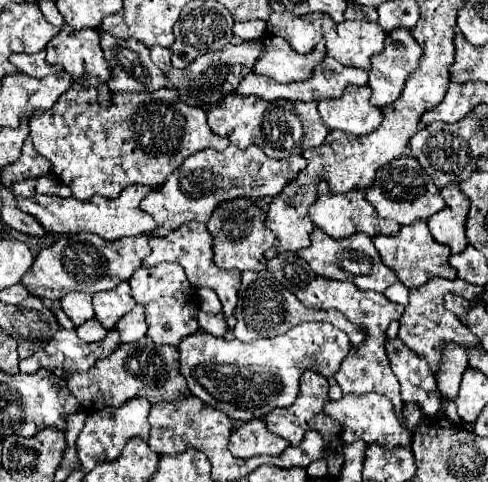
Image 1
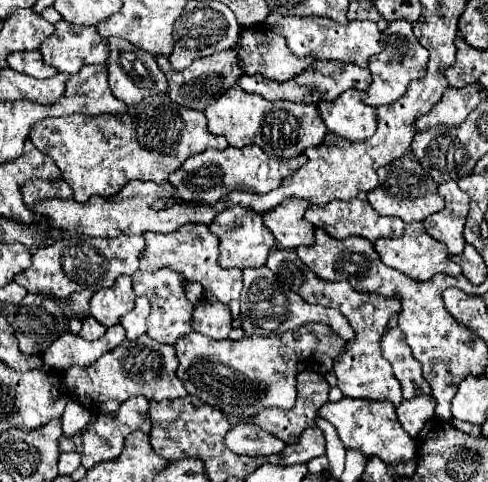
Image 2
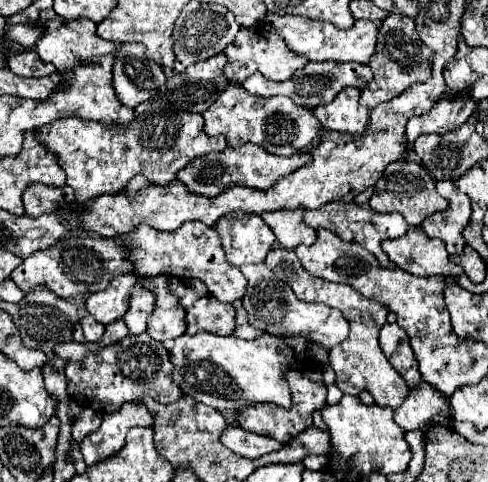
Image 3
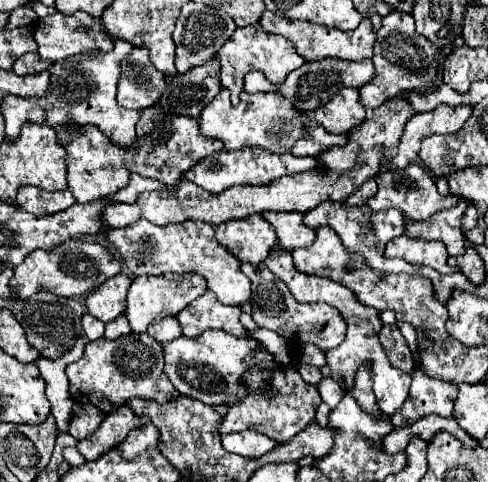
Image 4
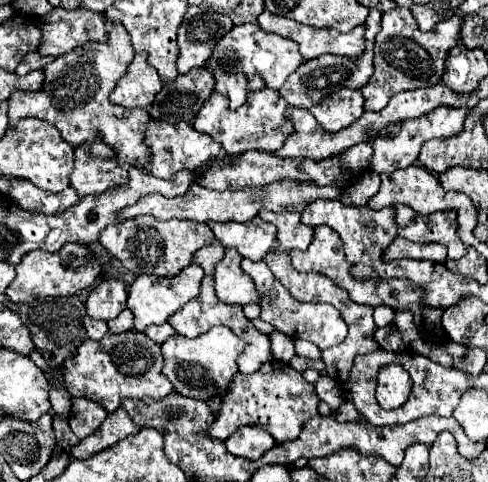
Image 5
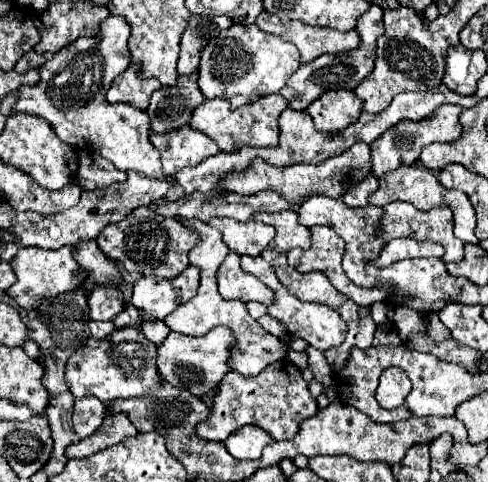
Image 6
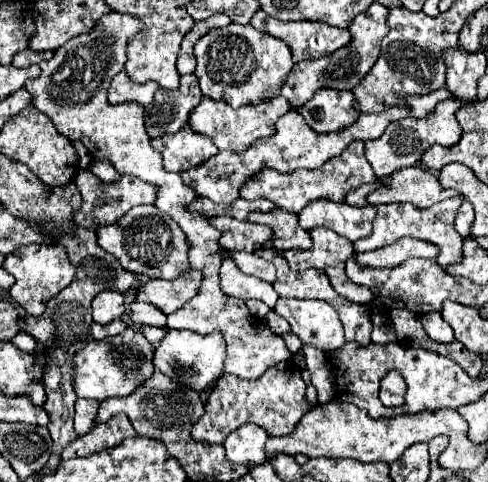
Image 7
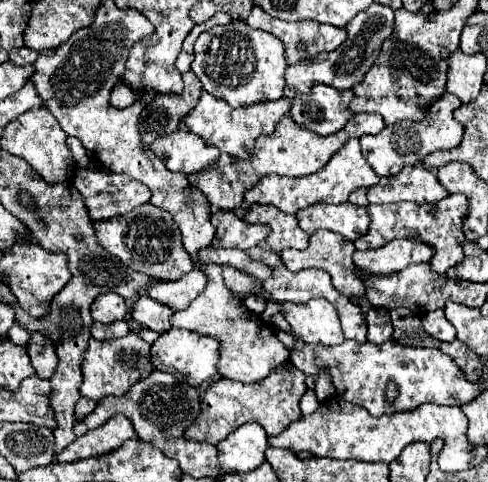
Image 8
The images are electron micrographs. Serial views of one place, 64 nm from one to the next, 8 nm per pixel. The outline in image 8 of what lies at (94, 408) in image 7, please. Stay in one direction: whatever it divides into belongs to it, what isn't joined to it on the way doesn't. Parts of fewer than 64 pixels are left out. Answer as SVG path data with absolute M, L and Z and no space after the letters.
M80 398L80 400L76 402L76 420L78 420L78 422L84 420L84 416L92 414L94 408L96 408L96 402L92 402L92 400L88 400L88 398Z

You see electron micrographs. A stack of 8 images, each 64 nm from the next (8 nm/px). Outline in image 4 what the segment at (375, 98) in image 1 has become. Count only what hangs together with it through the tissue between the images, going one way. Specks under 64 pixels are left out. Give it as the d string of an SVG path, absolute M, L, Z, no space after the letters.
M390 12L386 18L382 18L382 28L378 30L378 38L374 44L372 62L374 62L376 74L368 84L360 88L360 102L364 104L364 108L374 110L386 100L394 98L396 94L402 94L406 90L418 88L434 80L436 68L438 68L438 54L440 50L416 32L412 14Z

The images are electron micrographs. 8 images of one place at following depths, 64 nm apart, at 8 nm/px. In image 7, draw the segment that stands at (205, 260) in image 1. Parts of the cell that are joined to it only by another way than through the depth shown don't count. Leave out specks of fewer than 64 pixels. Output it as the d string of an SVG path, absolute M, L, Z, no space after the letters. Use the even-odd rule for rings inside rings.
M136 206L116 224L96 230L98 244L108 254L116 256L124 270L142 278L164 278L174 280L184 274L188 266L188 242L182 228L156 206ZM226 258L222 262L219 275L221 290L224 290L228 296L234 296L240 300L256 298L256 300L262 300L266 306L274 308L278 300L278 292L272 288L272 284L240 272L240 268L234 264L232 258Z

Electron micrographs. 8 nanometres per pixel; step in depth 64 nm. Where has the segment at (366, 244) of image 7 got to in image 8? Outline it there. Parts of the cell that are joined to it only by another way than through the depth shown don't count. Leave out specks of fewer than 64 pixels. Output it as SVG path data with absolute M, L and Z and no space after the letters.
M450 194L448 198L436 202L436 204L416 204L416 202L396 202L396 204L370 204L368 212L372 216L368 234L360 236L354 246L356 250L368 250L378 248L395 238L412 238L426 242L436 248L434 258L430 260L430 266L434 272L446 272L448 268L460 264L464 258L462 244L464 244L464 232L462 232L462 214L468 210L468 200L464 194Z

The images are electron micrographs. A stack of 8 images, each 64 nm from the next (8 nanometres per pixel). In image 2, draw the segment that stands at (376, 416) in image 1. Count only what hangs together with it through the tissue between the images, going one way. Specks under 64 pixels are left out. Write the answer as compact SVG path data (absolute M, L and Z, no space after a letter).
M344 396L338 402L326 402L320 408L320 416L336 426L338 436L346 448L356 448L364 452L366 458L378 456L388 464L416 458L416 440L404 432L396 416L396 408L388 400L364 400L364 398Z

